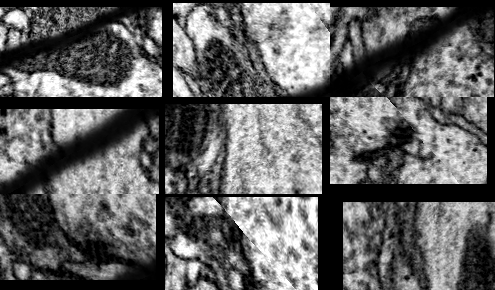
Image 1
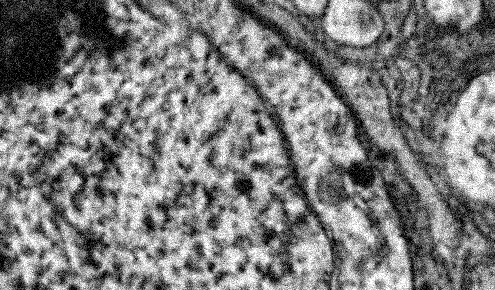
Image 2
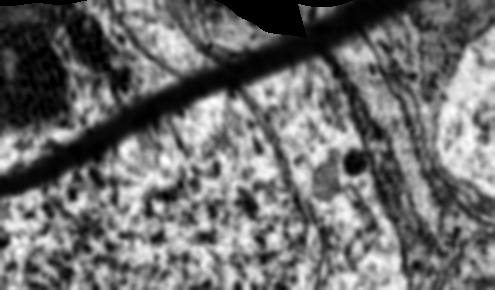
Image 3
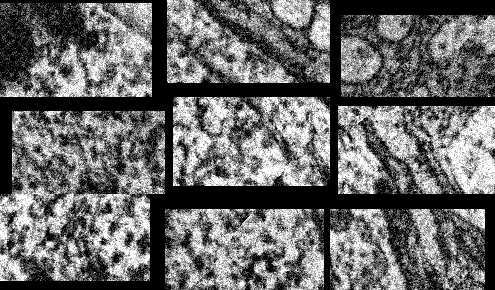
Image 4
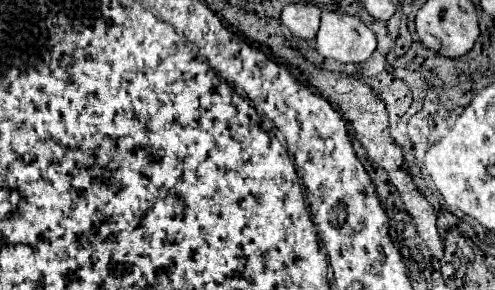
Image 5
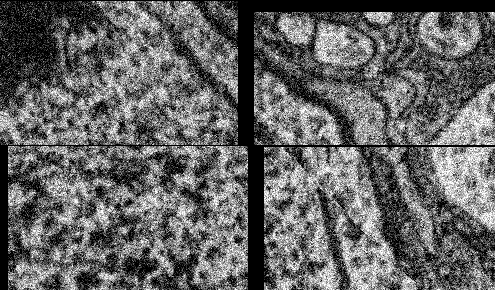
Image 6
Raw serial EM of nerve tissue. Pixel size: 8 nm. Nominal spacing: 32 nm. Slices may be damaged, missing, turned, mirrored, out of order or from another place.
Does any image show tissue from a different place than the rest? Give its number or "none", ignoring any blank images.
1

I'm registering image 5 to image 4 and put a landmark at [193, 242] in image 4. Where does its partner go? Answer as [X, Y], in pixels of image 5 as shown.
[204, 217]

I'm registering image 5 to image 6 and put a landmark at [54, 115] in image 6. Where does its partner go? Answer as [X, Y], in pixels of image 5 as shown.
[42, 103]

